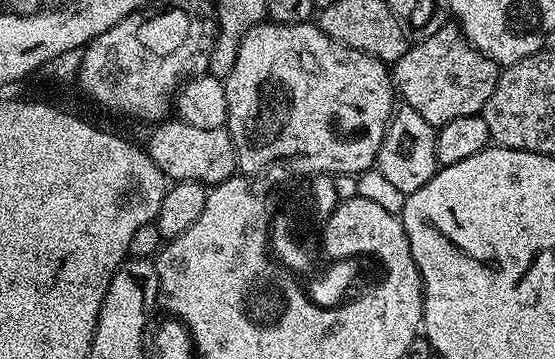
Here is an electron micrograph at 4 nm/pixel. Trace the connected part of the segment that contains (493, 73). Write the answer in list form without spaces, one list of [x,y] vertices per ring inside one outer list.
[[[449,23],[443,28],[436,29],[431,36],[424,37],[419,44],[411,43],[406,53],[392,64],[392,79],[401,103],[407,108],[416,110],[416,114],[420,114],[424,122],[435,126],[452,122],[452,118],[479,115],[488,98],[492,98],[492,90],[496,90],[500,71],[499,65],[493,60],[486,59],[469,44],[457,23]]]

